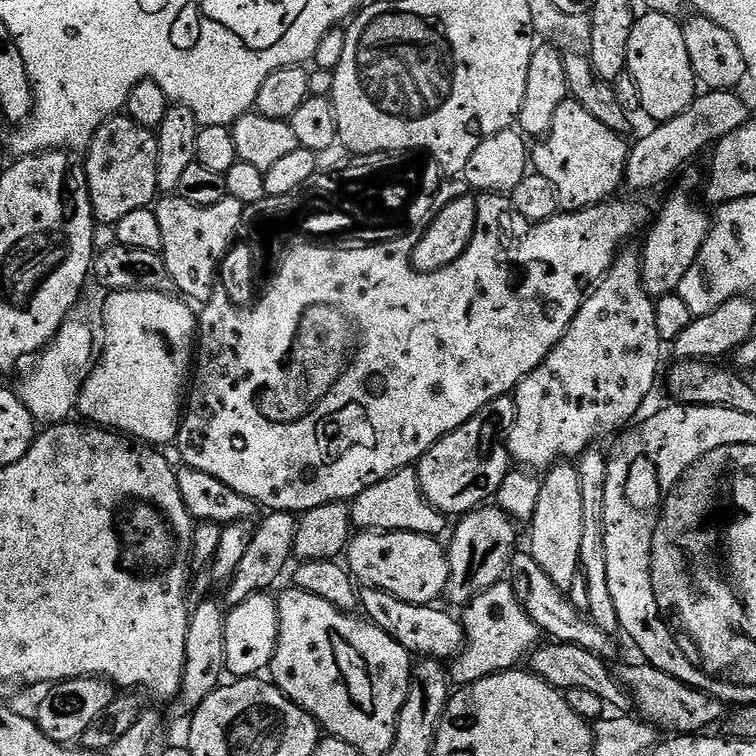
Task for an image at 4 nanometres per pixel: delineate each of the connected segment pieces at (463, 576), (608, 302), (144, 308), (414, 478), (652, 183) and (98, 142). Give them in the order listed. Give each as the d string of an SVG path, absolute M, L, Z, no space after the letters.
M481 506L455 521L450 532L452 541L446 544L450 566L447 599L452 599L457 606L469 604L475 596L505 579L512 558L518 552L516 528L513 520L495 506Z
M629 250L621 251L619 255L617 255L616 261L612 263L612 269L605 274L603 280L595 285L596 292L589 291L587 295L585 295L582 306L574 318L574 322L570 322L566 334L558 342L558 346L554 346L554 350L550 350L550 354L547 358L545 358L533 372L526 374L526 378L522 378L522 382L516 388L514 393L516 417L514 418L514 426L508 432L508 455L515 463L516 460L520 463L517 465L523 466L525 469L547 470L561 458L578 458L587 448L593 447L593 445L597 443L596 439L598 439L603 432L617 431L616 433L619 433L621 430L627 429L629 425L641 415L641 413L639 414L640 407L647 402L648 395L651 394L652 387L656 384L656 371L660 368L660 347L662 347L662 341L658 334L658 325L654 323L656 300L649 296L648 291L644 289L642 268L640 266L641 253L639 251L628 251Z
M150 290L113 292L104 304L104 353L80 386L78 412L93 425L115 430L149 446L173 443L180 435L182 405L198 348L198 316L179 295Z
M409 466L387 476L382 482L362 490L351 501L352 523L365 532L413 532L423 536L443 537L449 531L450 520L422 494L420 479L415 467Z
M732 90L705 91L703 94L697 95L685 112L669 120L657 123L653 127L656 128L653 132L646 133L637 144L633 143L628 153L628 165L624 171L627 187L656 188L659 184L666 183L683 164L690 163L703 148L705 150L711 149L723 136L743 126L750 119L750 112L748 112L747 106L735 96L736 94Z
M117 114L111 116L109 120L94 134L91 144L86 149L86 157L83 161L84 173L88 179L88 193L92 199L92 214L96 217L100 224L111 224L115 226L119 220L126 218L126 214L132 213L139 208L147 208L157 199L158 189L156 183L158 182L158 142L156 141L156 132L146 126L138 126L138 122L134 122L127 114Z

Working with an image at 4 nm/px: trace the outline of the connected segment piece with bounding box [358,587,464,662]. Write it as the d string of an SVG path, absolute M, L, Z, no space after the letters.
M361 587L358 592L358 604L362 609L363 615L372 623L376 624L382 630L386 630L386 634L390 634L390 638L394 638L394 642L398 642L405 650L416 658L431 658L441 662L451 661L460 655L460 651L464 648L464 626L459 619L456 620L448 612L443 612L440 606L431 604L411 604L410 602L402 602L398 598L394 598L394 594L386 594L386 590L378 590L377 588Z

